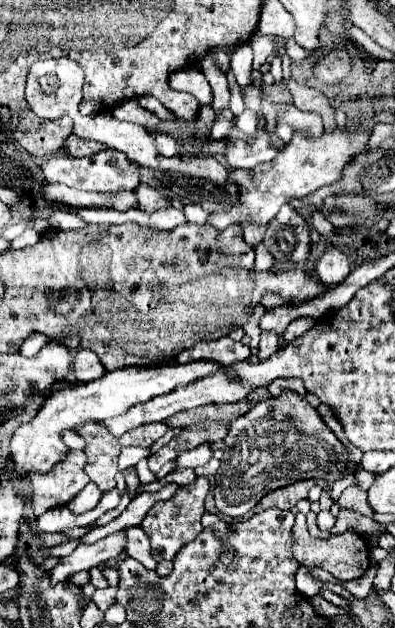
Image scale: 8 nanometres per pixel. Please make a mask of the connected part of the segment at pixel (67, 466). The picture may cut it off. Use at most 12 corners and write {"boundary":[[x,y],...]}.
{"boundary":[[70,449],[46,475],[30,475],[36,515],[66,505],[90,481]]}

